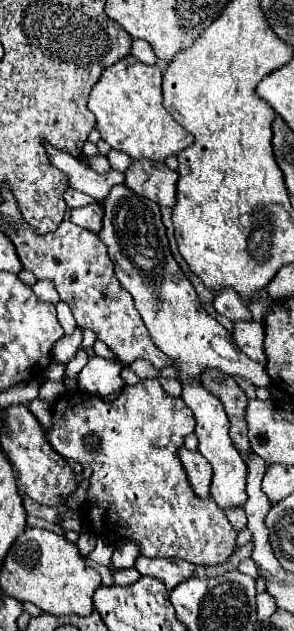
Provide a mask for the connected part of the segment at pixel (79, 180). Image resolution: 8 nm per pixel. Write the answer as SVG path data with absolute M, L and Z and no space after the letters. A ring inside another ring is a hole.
M49 146L47 152L51 156L51 164L67 174L71 188L77 188L78 191L91 196L100 203L107 197L114 185L125 181L124 173L113 169L106 174L93 172L89 166L83 166L68 152L57 150L53 146Z

